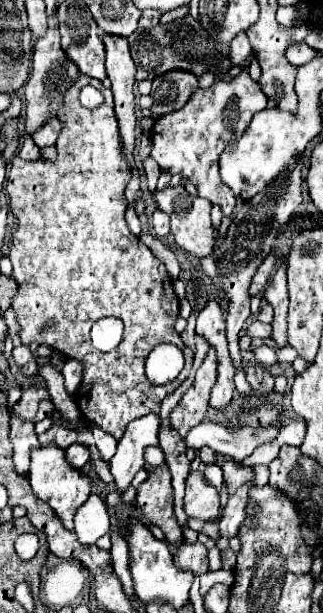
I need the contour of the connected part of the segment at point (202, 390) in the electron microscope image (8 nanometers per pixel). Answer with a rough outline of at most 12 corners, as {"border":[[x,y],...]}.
{"border":[[208,351],[194,385],[170,415],[186,433],[204,421],[218,375],[216,353]]}

